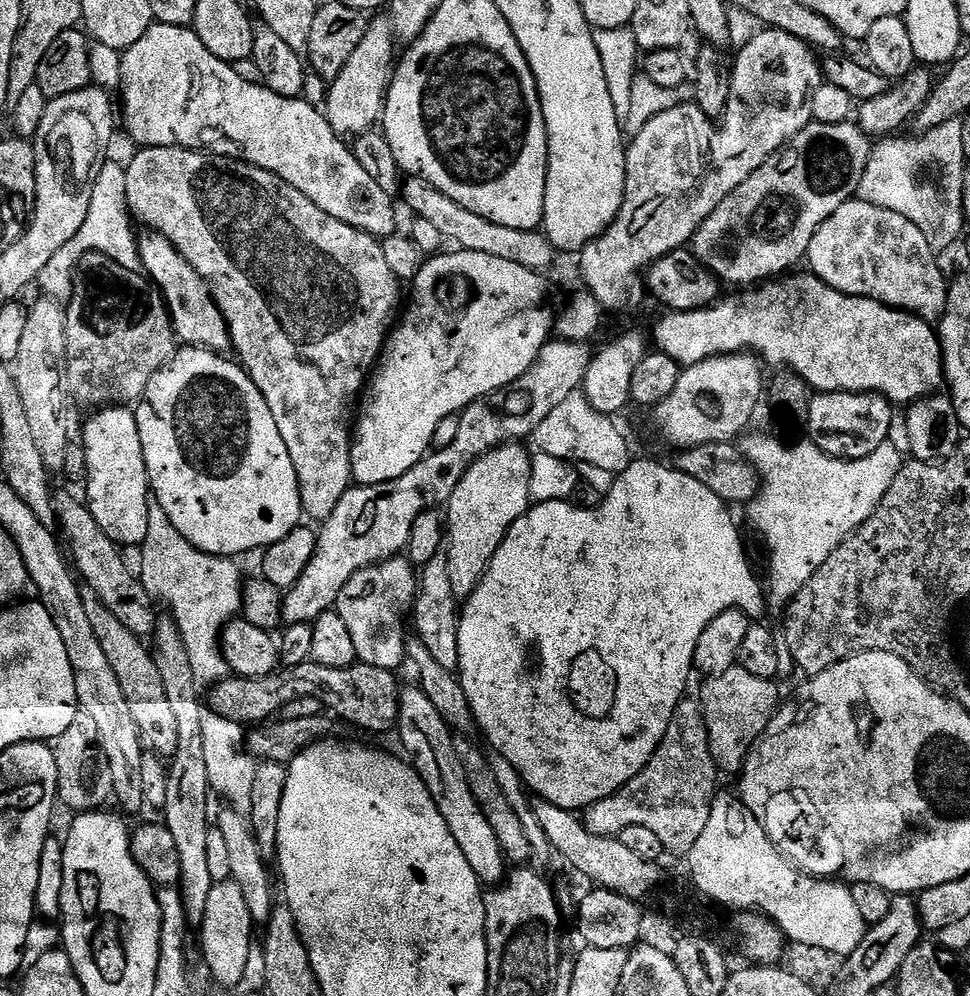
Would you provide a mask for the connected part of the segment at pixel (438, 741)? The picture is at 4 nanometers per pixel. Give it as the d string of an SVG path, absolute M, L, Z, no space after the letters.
M419 686L405 687L401 691L399 732L400 744L405 752L403 755L422 778L422 782L426 782L426 790L430 790L434 806L438 806L446 826L450 826L450 834L454 834L454 842L458 842L466 862L470 862L470 870L474 870L481 885L499 885L506 875L506 861L502 846L498 842L498 834L494 834L494 826L486 822L486 814L478 798L474 798L470 782L466 782L466 770L462 770L458 750L454 750L456 736L453 729L448 727L442 714L438 714L438 709L430 703L430 698L426 698Z

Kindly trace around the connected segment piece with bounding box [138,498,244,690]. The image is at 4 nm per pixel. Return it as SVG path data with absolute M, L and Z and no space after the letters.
M152 498L148 501L149 525L146 538L140 545L140 560L142 562L138 572L147 592L159 603L163 602L170 608L170 615L179 627L182 640L186 643L186 652L190 657L190 666L193 667L195 684L202 690L209 689L227 679L230 674L228 663L220 653L219 637L225 624L235 619L243 607L244 577L237 566L235 559L225 556L206 554L198 550L190 542L186 542L182 534L174 528L174 524L162 510L162 504Z

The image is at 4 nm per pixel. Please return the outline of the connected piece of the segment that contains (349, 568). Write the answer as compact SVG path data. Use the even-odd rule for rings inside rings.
M559 338L549 339L538 354L534 366L530 366L530 370L522 374L522 378L518 378L501 391L493 392L491 396L474 401L471 406L459 413L458 434L454 442L450 442L450 446L435 449L423 460L419 460L409 472L402 474L402 478L394 478L381 484L353 486L346 494L342 494L342 502L338 502L334 514L330 514L330 518L319 525L316 549L314 558L310 558L310 566L306 566L306 570L302 570L302 578L298 578L298 582L294 582L294 586L284 592L284 624L312 624L324 612L335 609L338 594L342 594L342 586L346 586L346 582L350 582L350 578L354 578L358 570L399 557L407 549L414 522L418 522L418 518L427 508L436 510L447 505L458 482L462 482L466 470L470 470L473 462L503 444L527 441L527 436L529 439L561 402L566 402L570 394L581 391L586 370L594 355L593 349L590 349L588 344L571 344L568 340Z

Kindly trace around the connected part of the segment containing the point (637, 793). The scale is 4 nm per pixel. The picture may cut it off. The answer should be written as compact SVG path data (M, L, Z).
M685 698L674 710L674 718L670 718L670 726L648 765L612 796L589 806L582 816L584 825L599 836L615 837L626 826L647 826L654 830L665 853L687 857L702 830L706 830L706 822L710 822L712 802L718 795L716 776L718 769L710 754L704 707L699 699Z

